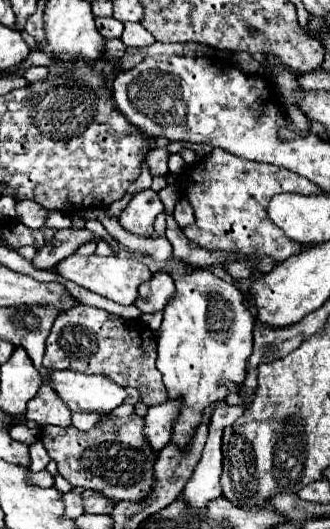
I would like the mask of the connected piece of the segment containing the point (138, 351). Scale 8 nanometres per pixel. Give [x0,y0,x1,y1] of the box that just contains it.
[44,306,168,416]

